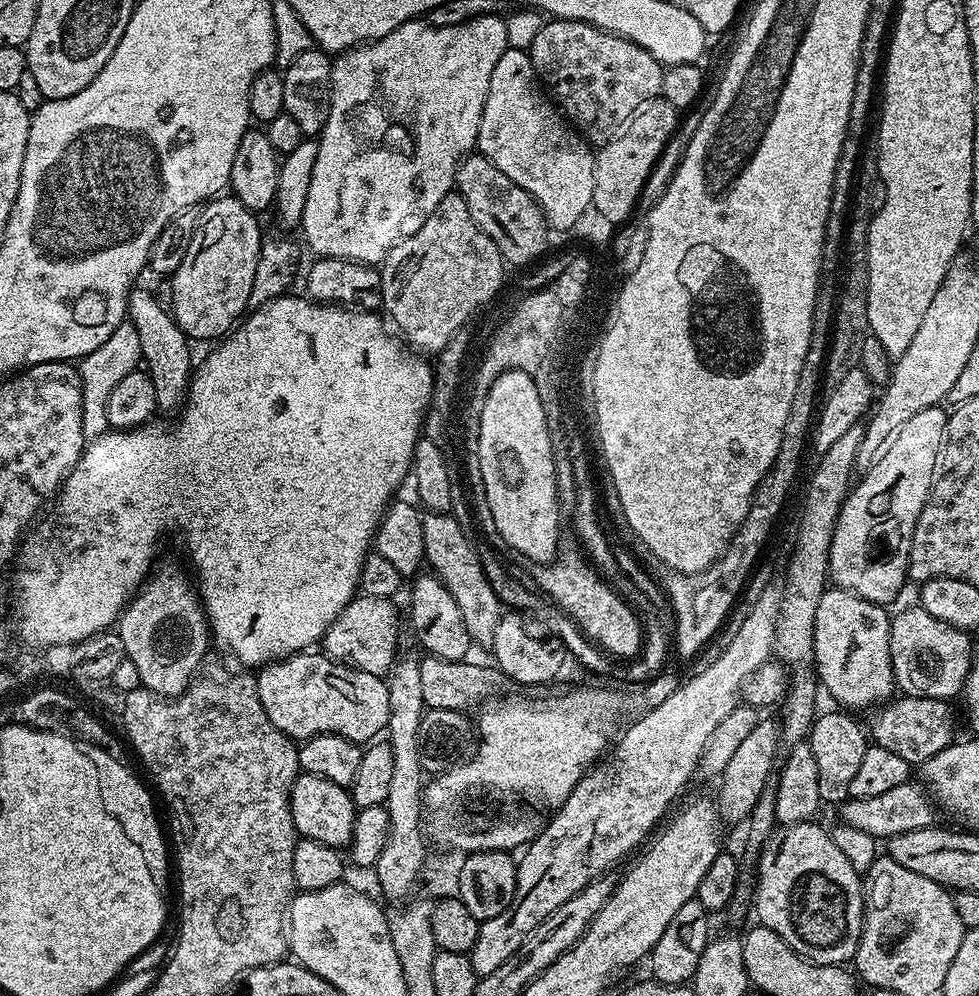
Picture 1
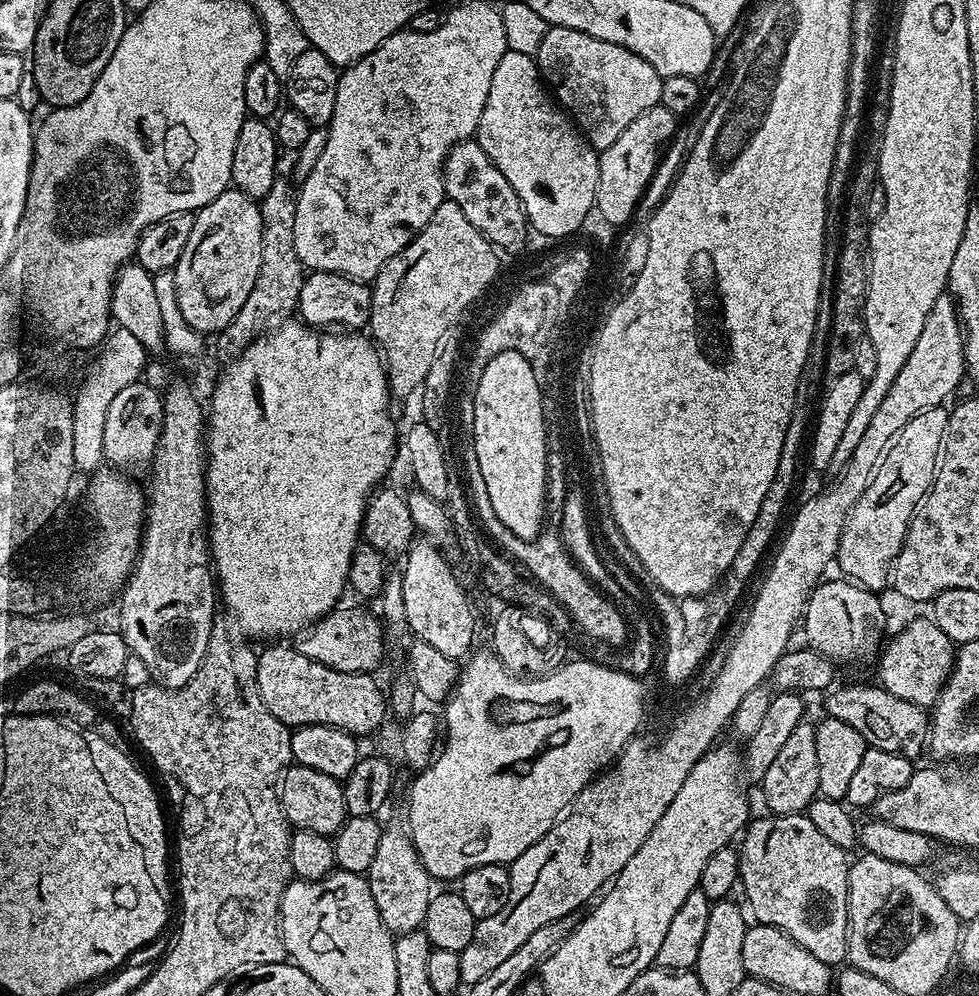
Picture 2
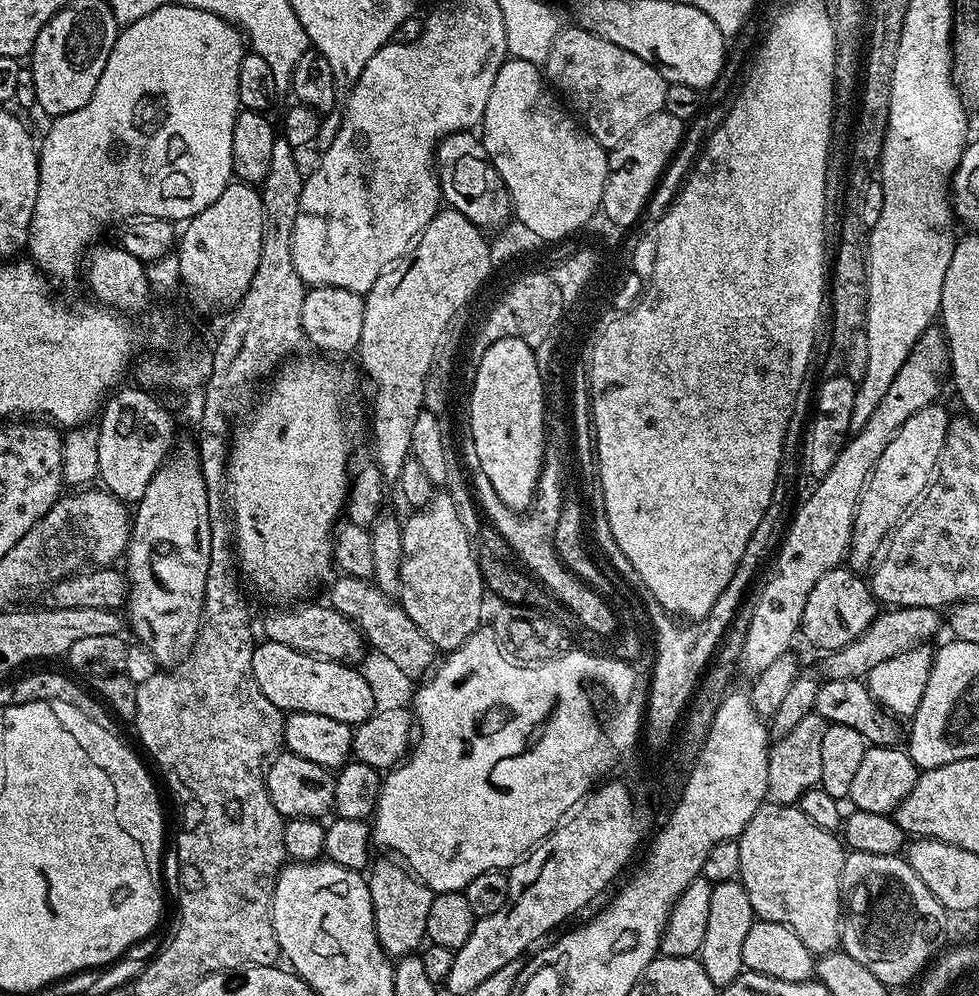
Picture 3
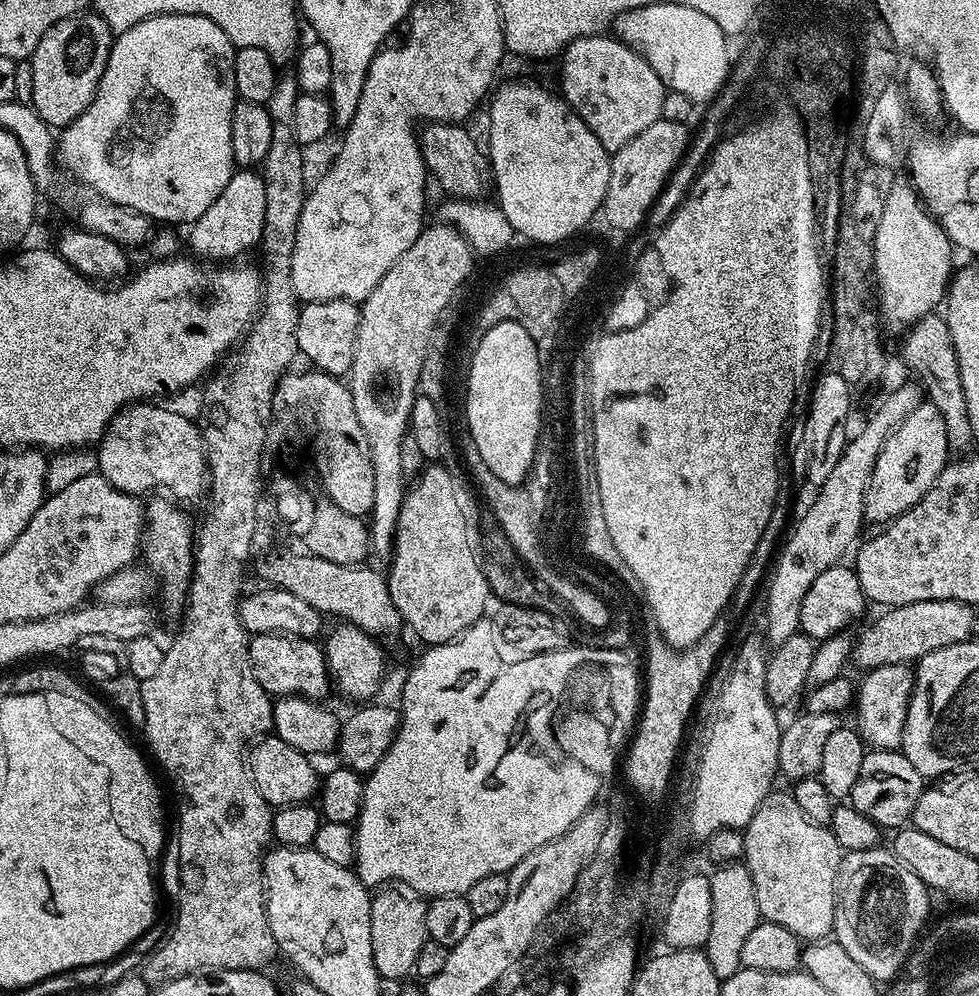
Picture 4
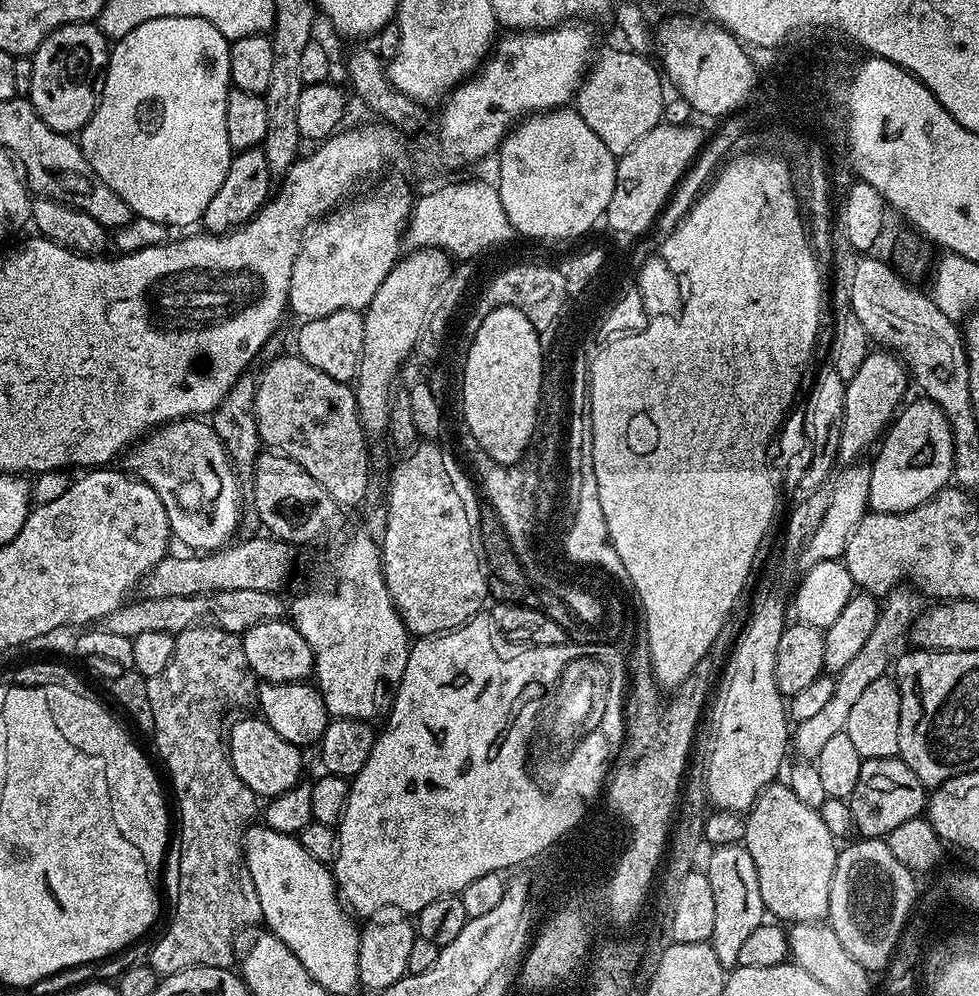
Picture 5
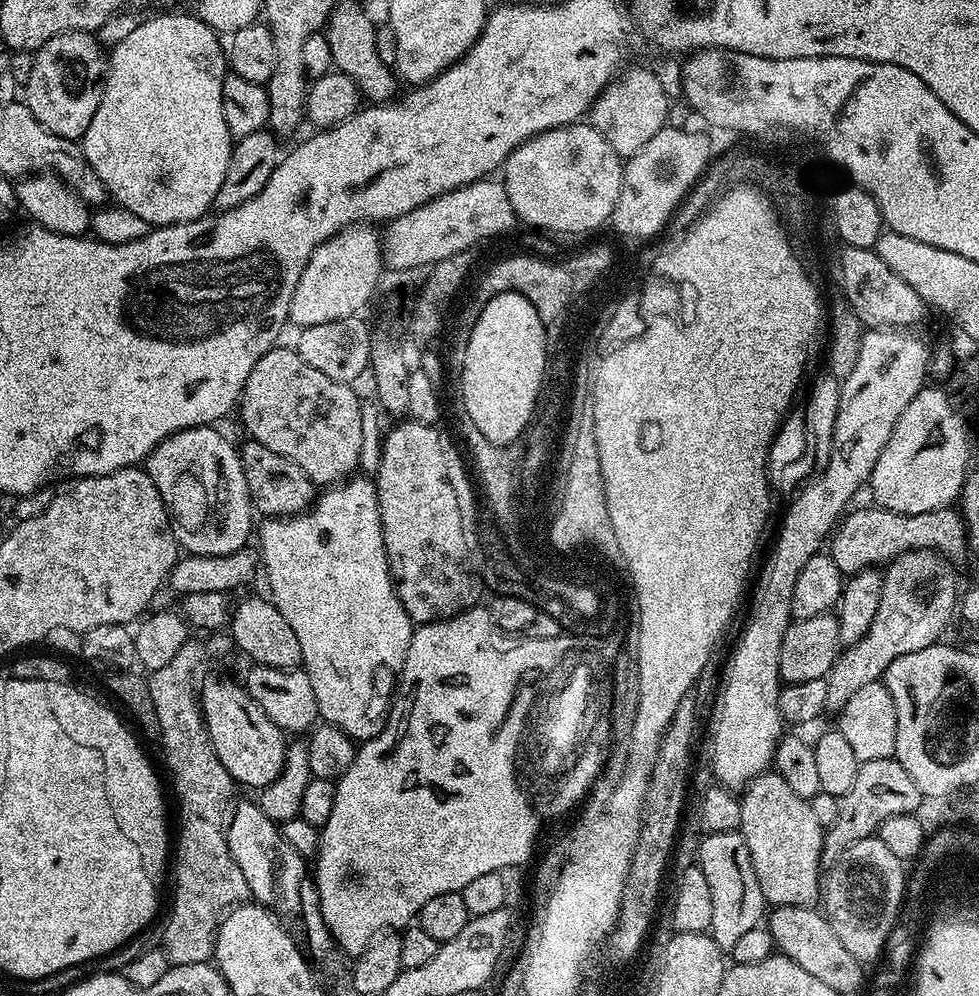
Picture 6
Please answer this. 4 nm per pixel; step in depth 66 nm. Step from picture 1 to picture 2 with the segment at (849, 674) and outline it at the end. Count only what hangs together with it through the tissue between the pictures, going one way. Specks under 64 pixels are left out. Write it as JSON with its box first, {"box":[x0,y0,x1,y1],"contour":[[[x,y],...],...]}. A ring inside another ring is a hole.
{"box":[802,578,885,662],"contour":[[[847,578],[839,579],[825,579],[817,584],[808,596],[808,605],[804,607],[802,617],[802,632],[804,628],[804,636],[808,639],[805,640],[807,647],[833,662],[841,662],[840,660],[864,660],[867,656],[872,655],[872,657],[875,657],[882,641],[885,639],[884,608],[880,605],[879,598],[876,597],[879,595],[873,589],[863,588],[861,584],[857,584]]]}

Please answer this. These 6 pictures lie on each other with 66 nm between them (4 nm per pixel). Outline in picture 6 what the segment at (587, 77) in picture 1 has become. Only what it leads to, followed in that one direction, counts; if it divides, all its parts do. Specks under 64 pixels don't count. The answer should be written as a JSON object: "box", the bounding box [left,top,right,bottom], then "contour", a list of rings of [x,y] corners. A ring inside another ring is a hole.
{"box":[590,66,670,158],"contour":[[[648,66],[627,68],[617,71],[611,82],[598,93],[590,109],[592,127],[602,134],[602,138],[606,138],[606,142],[610,142],[622,158],[638,154],[638,150],[642,150],[642,146],[658,134],[658,130],[665,128],[670,103],[668,96],[662,92],[661,83]]]}

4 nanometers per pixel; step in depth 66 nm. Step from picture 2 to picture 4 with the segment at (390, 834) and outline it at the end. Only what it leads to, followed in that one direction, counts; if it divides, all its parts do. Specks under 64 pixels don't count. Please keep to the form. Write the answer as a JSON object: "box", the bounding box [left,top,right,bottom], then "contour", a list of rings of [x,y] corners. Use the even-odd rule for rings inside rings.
{"box":[370,888,427,980],"contour":[[[384,888],[372,896],[370,914],[371,950],[374,964],[381,979],[394,980],[409,974],[415,969],[418,951],[427,940],[425,924],[427,903],[416,896],[404,896],[396,888]]]}

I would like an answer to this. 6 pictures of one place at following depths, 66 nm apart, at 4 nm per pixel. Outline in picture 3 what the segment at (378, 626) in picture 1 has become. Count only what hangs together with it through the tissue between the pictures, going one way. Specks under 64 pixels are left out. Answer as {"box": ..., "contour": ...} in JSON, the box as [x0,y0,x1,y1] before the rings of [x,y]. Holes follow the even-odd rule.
{"box":[263,602,366,666],"contour":[[[308,602],[269,607],[272,609],[264,616],[263,639],[282,642],[282,646],[290,646],[299,652],[310,652],[323,660],[338,660],[349,666],[359,665],[366,655],[366,641],[356,623],[327,603],[304,603]]]}

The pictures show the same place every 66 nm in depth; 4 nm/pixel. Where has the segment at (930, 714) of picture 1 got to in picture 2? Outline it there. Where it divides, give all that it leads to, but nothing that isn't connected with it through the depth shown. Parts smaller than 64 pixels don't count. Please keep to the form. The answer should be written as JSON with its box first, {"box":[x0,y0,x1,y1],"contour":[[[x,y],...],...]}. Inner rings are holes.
{"box":[825,684,930,762],"contour":[[[848,684],[845,688],[836,686],[827,693],[828,701],[825,702],[825,713],[828,716],[838,718],[838,722],[846,722],[853,730],[858,730],[862,734],[868,747],[877,748],[878,750],[890,750],[890,754],[905,756],[907,760],[913,762],[919,761],[920,755],[925,755],[926,745],[928,742],[928,730],[930,727],[930,716],[927,711],[919,704],[911,704],[902,698],[894,698],[887,690],[872,684]]]}

